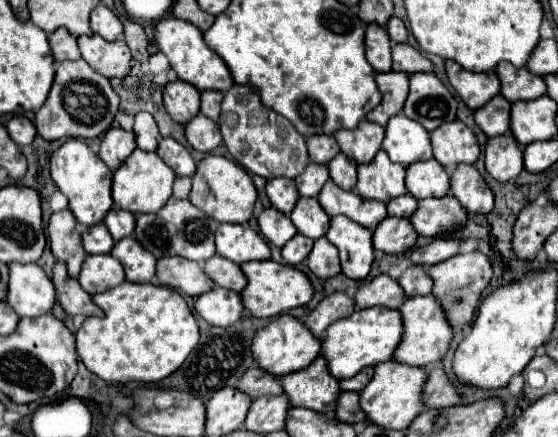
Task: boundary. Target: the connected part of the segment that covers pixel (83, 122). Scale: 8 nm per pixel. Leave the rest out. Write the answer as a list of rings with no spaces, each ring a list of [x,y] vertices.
[[[83,59],[77,61],[63,61],[57,65],[55,81],[49,91],[45,105],[35,113],[35,127],[37,133],[47,139],[93,139],[105,133],[119,109],[119,95],[111,89],[109,79],[91,69]]]

